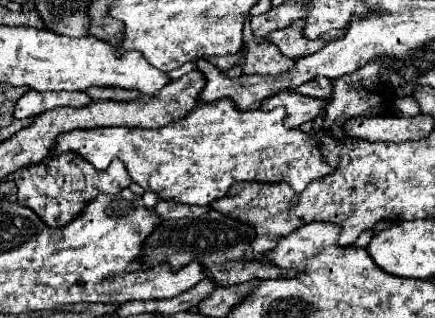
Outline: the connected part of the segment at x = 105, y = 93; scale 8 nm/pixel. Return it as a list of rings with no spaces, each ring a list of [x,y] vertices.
[[[89,87],[85,89],[85,93],[91,99],[113,99],[113,101],[131,101],[137,97],[137,91],[121,87]]]

